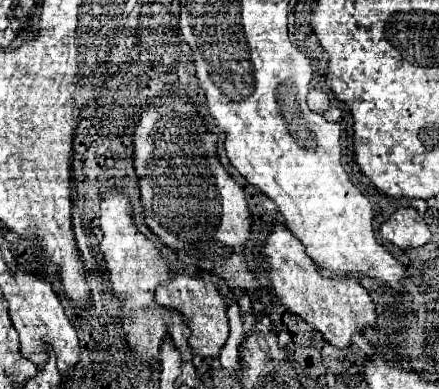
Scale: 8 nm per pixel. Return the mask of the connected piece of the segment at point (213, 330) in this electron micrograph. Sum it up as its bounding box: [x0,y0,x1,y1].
[155,276,229,358]

